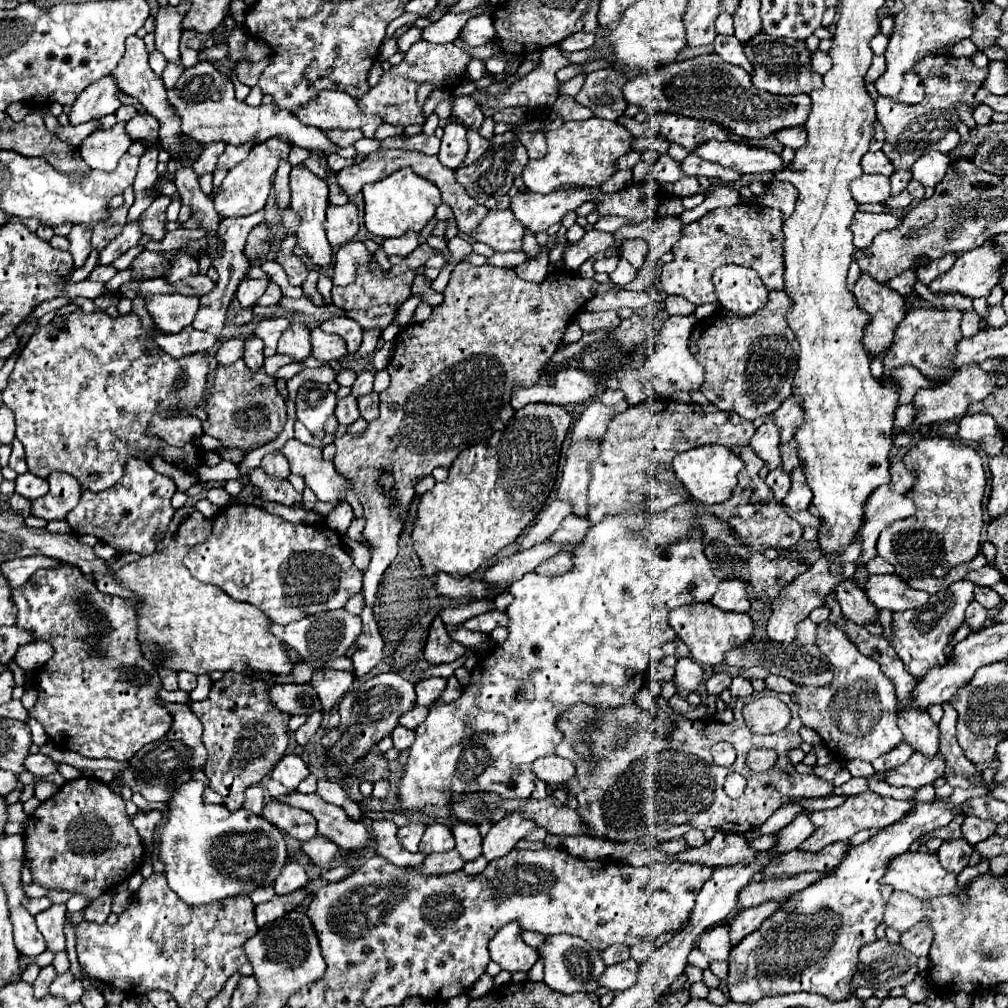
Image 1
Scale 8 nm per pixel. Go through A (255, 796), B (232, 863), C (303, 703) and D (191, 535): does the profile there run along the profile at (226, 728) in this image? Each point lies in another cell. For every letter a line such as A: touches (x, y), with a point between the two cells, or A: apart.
A: touches (246, 790)
B: touches (231, 811)
C: touches (273, 705)
D: touches (238, 672)

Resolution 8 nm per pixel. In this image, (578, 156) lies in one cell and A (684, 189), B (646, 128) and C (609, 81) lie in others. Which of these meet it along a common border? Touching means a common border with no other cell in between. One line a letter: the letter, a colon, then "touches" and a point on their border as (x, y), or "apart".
A: apart
B: touches (625, 127)
C: touches (605, 118)

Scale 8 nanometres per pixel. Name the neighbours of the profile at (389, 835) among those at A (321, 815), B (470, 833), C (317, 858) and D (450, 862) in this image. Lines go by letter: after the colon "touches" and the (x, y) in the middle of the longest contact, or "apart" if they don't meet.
A: touches (371, 835)
B: apart
C: apart
D: touches (417, 864)

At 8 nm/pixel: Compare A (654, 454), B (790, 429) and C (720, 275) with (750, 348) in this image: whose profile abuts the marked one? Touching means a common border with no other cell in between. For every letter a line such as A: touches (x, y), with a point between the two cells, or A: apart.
A: touches (730, 411)
B: touches (781, 403)
C: touches (750, 314)

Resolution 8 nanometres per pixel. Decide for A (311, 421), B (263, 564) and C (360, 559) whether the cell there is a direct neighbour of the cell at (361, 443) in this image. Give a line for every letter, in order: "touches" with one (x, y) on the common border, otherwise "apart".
A: apart
B: touches (362, 582)
C: touches (368, 561)

